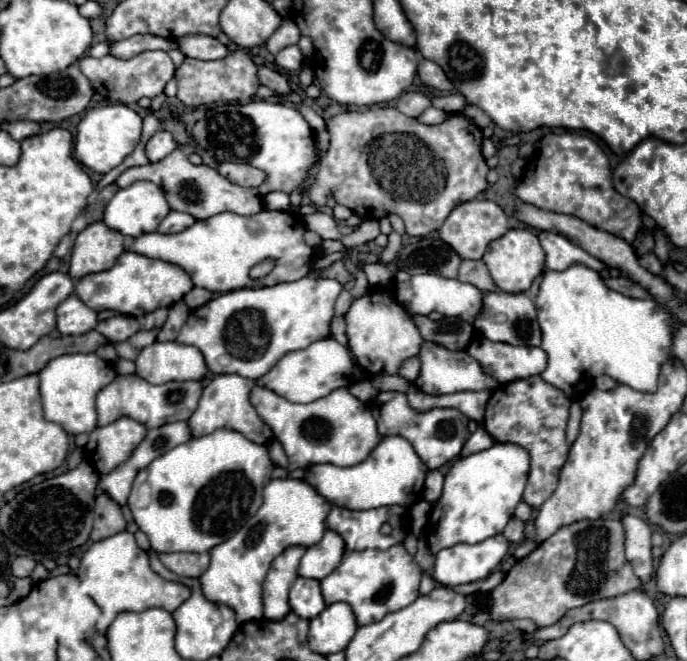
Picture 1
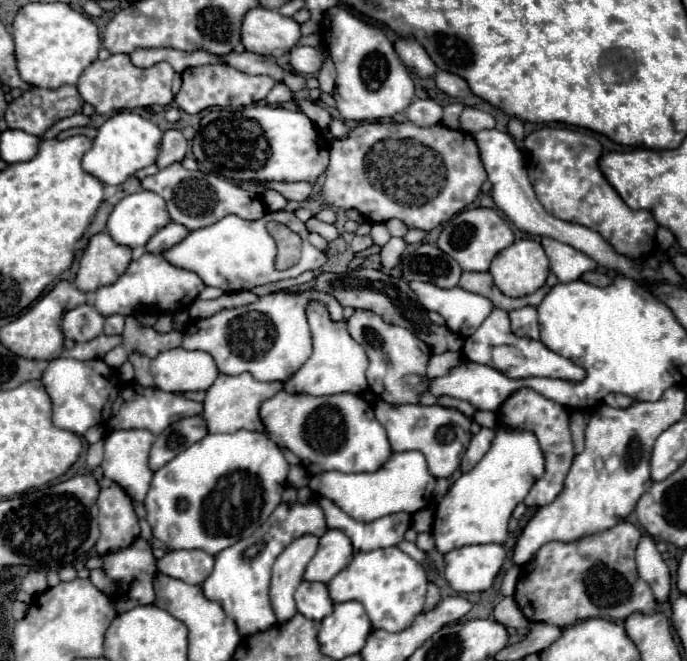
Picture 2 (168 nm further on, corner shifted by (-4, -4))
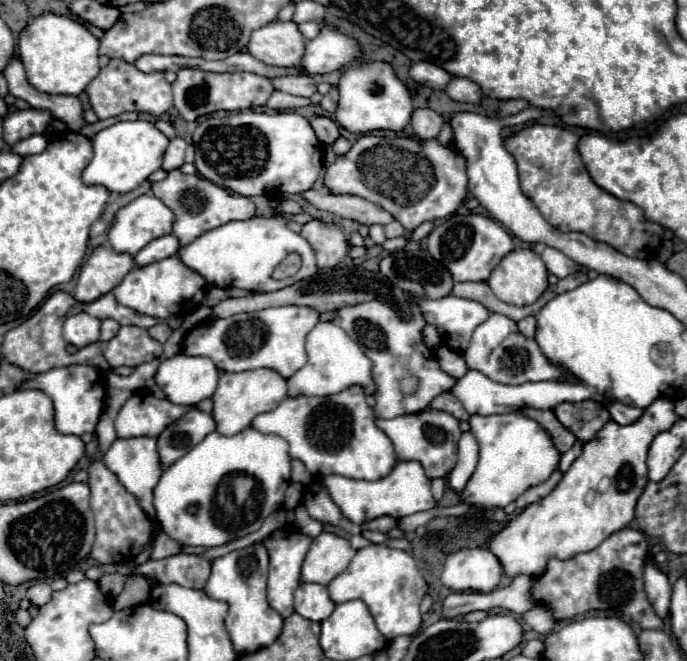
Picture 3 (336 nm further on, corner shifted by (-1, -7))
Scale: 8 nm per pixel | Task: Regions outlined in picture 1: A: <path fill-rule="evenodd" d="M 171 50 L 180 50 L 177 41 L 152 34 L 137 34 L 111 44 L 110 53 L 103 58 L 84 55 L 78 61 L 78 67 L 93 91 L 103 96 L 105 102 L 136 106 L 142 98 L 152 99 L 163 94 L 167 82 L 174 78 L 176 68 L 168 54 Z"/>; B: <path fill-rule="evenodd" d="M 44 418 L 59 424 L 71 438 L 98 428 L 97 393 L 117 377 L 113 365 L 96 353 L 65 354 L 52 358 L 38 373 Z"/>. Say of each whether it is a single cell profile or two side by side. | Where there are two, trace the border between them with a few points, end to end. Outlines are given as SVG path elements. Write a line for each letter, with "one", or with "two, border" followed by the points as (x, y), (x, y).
A: two, border (110, 52), (121, 58), (130, 58), (147, 50), (160, 49), (167, 52)
B: one

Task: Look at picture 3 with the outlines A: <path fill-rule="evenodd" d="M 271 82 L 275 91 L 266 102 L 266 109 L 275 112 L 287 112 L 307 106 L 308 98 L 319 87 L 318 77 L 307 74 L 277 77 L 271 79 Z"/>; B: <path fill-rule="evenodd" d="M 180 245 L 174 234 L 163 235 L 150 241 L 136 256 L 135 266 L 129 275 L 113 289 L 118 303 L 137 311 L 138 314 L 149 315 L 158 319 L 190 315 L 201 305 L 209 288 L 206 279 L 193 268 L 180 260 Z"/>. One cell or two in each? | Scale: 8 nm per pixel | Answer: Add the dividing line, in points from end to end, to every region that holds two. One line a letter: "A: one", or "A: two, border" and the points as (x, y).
A: two, border (275, 90), (300, 95), (307, 99)
B: two, border (178, 254), (162, 258), (144, 266), (135, 266)

